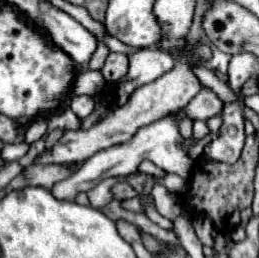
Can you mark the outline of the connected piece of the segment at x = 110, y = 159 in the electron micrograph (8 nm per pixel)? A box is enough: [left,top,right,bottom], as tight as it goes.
[51,116,193,200]

